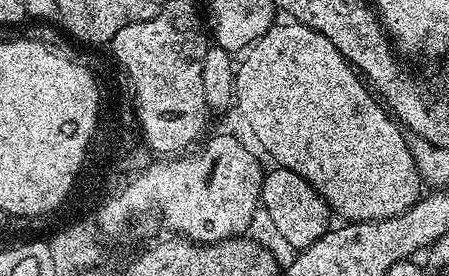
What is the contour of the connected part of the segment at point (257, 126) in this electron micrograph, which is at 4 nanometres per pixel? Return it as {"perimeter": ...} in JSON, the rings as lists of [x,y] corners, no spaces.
{"perimeter":[[[292,20],[287,23],[289,26],[275,24],[269,28],[256,42],[252,43],[246,56],[248,59],[242,61],[236,67],[236,97],[235,105],[240,105],[240,114],[248,121],[248,126],[252,129],[254,137],[260,141],[259,149],[269,154],[273,158],[276,166],[284,166],[290,172],[298,172],[302,180],[306,180],[315,188],[333,215],[341,214],[341,219],[350,222],[377,222],[394,218],[406,212],[412,205],[422,197],[422,181],[419,172],[416,170],[414,156],[410,154],[407,147],[405,131],[401,129],[395,117],[378,101],[377,95],[366,85],[365,79],[354,69],[351,62],[342,56],[342,52],[329,38],[314,32],[309,26]]]}

